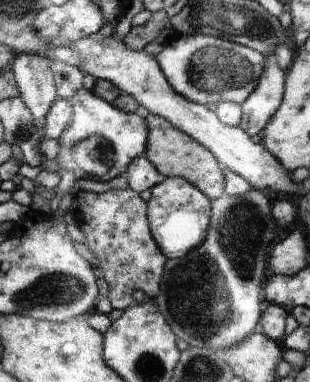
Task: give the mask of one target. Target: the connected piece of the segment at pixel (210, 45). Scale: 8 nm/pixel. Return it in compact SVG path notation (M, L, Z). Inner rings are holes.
M177 36L155 57L166 80L186 100L201 105L233 102L242 105L258 87L266 56L253 48L216 37Z

